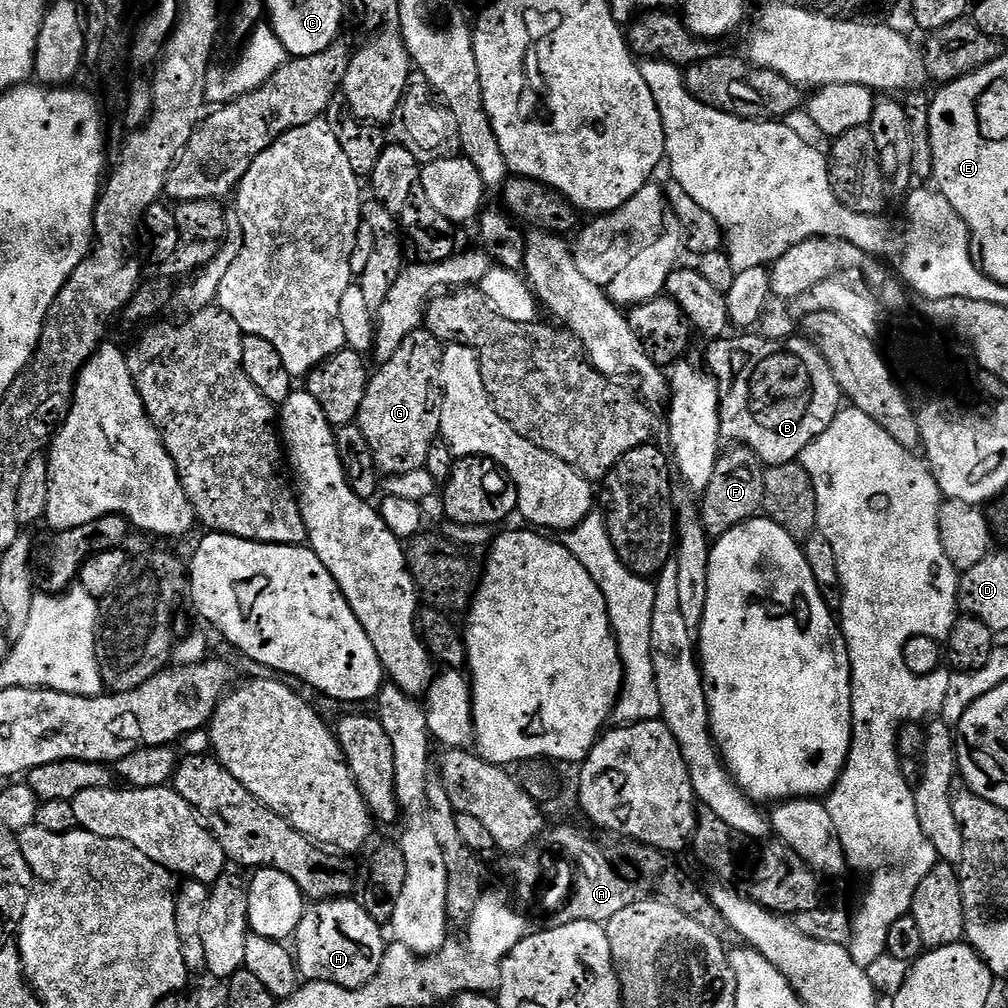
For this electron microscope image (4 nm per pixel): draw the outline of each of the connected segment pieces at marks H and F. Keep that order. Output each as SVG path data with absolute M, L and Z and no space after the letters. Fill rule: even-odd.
M341 898L339 900L322 900L305 907L302 922L298 922L294 937L294 955L297 969L305 981L321 980L337 984L343 988L360 988L380 968L384 957L386 939L381 925L376 924L374 918L356 898Z
M732 446L721 455L716 464L714 478L702 494L700 521L709 537L719 538L734 526L761 515L764 507L764 470L765 465L754 454L752 448Z

